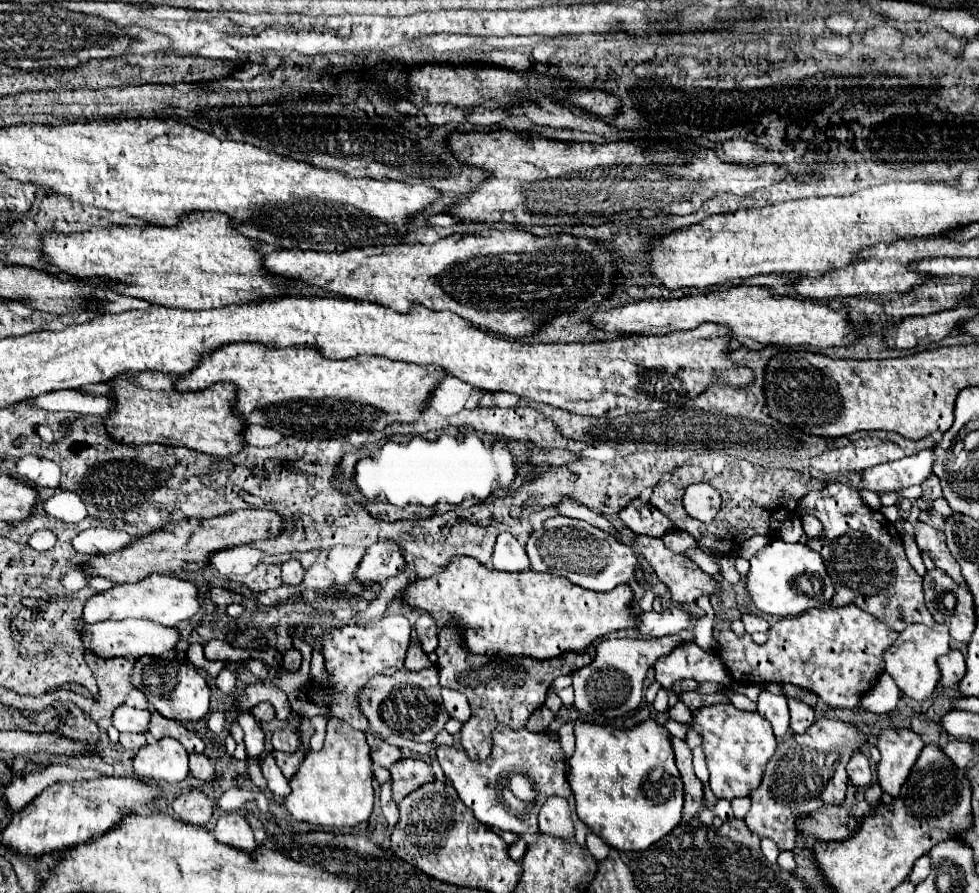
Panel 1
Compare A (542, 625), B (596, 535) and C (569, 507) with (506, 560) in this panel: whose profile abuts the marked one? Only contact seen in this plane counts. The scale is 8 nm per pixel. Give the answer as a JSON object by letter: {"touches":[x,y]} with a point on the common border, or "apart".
{"A":{"touches":[508,571]},"B":{"touches":[527,558]},"C":"apart"}

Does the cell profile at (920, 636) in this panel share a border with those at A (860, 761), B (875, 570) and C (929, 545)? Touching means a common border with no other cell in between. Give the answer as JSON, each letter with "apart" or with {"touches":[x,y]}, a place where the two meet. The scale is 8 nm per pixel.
{"A":"apart","B":{"touches":[917,623]},"C":"apart"}

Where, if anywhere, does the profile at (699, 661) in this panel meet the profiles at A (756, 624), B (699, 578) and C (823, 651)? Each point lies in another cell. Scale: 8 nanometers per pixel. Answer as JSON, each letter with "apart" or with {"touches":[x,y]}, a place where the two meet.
{"A":"apart","B":"apart","C":{"touches":[725,667]}}

